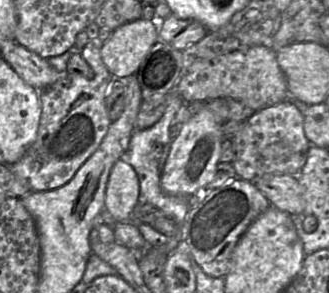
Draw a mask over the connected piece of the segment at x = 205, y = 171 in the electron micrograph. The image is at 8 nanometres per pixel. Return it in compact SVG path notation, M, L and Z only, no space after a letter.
M204 101L200 110L182 125L179 135L171 141L169 155L160 177L160 185L165 193L190 196L213 178L220 162L224 124L209 107L213 101Z

